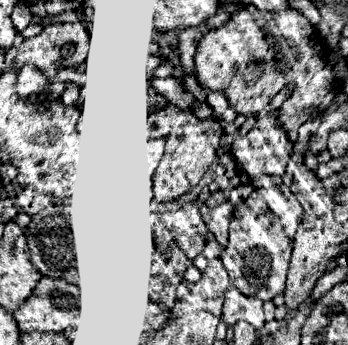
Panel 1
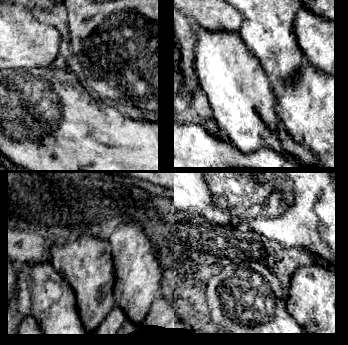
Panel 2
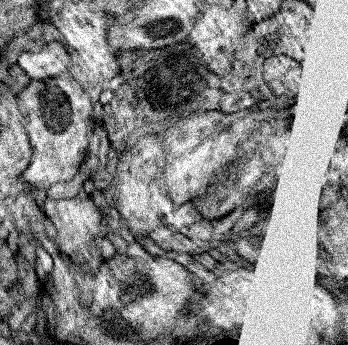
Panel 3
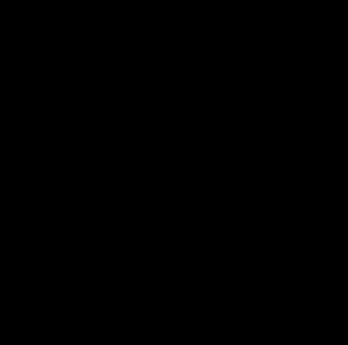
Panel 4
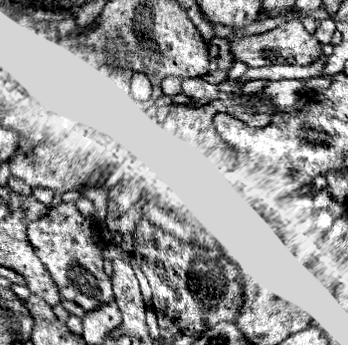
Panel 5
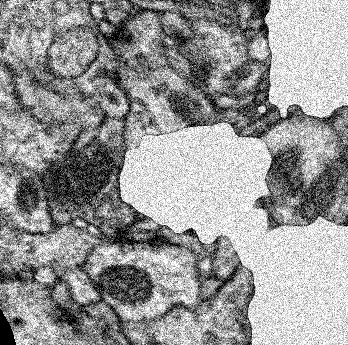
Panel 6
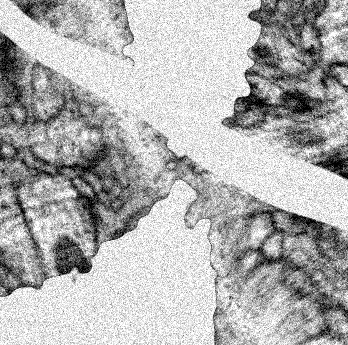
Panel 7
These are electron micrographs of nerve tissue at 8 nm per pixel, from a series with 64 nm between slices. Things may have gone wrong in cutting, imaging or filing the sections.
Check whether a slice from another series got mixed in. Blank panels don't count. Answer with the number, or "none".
2

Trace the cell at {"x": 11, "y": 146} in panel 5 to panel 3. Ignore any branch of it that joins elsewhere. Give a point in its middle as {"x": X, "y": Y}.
{"x": 3, "y": 263}

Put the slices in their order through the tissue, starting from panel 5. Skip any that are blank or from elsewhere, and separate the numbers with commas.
5, 7, 1, 3, 6

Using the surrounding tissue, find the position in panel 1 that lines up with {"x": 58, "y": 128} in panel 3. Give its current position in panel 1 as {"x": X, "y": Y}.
{"x": 260, "y": 251}

